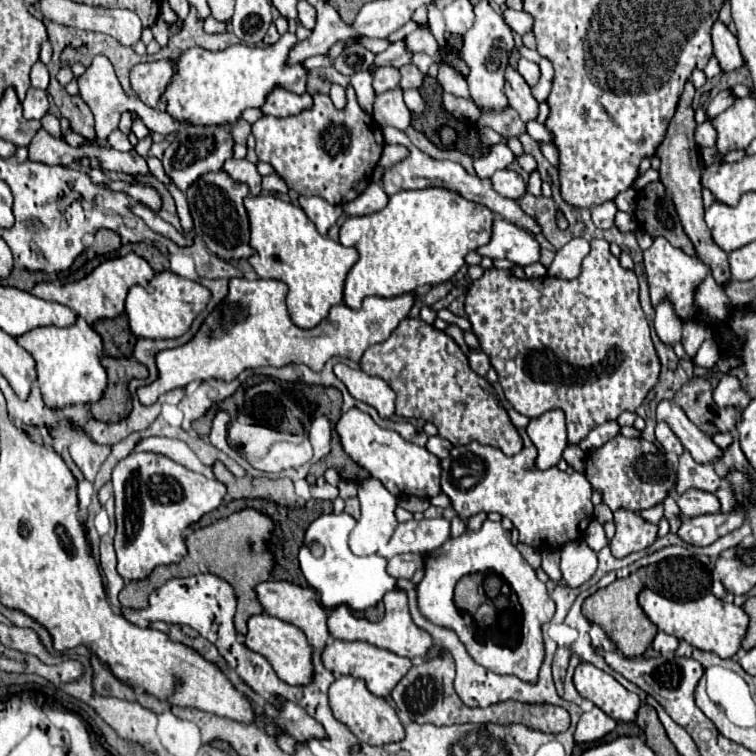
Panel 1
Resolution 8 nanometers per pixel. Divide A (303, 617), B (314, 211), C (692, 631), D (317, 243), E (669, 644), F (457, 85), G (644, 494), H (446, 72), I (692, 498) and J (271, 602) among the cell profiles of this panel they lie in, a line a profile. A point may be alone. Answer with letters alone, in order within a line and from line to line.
A J
B
C
D
E
F H
G
I

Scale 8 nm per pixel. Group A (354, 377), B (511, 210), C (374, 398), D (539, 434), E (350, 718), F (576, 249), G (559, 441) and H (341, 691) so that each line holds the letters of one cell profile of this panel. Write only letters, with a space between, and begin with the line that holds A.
A C
B
D G
E H
F

